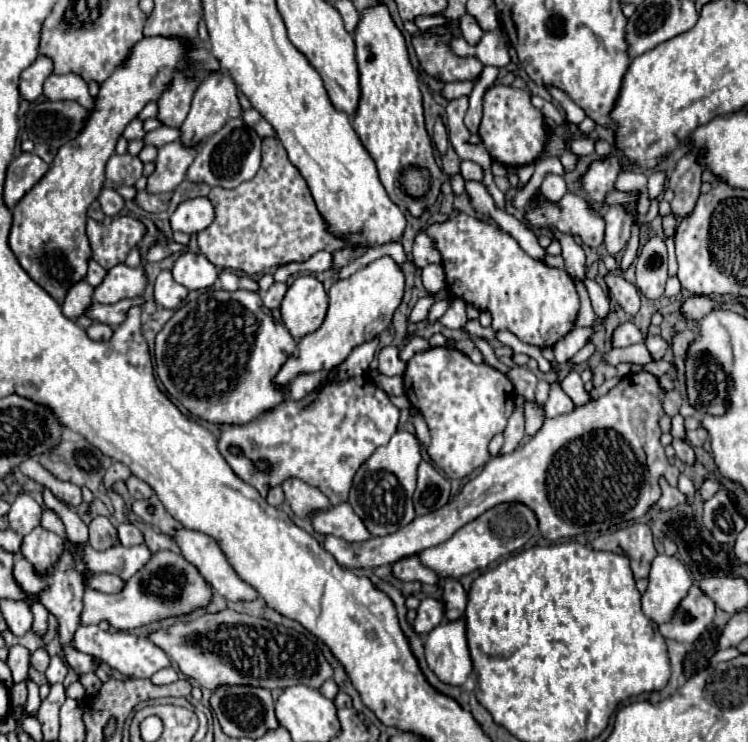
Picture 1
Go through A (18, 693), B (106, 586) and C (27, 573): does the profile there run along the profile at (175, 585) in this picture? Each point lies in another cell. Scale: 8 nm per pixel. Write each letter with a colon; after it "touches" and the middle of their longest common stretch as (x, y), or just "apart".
A: apart
B: touches (107, 593)
C: touches (82, 606)

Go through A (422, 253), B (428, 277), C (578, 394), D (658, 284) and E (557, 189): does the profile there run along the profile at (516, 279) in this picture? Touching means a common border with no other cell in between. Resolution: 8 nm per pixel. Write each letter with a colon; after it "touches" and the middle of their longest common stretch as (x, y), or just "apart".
A: touches (433, 246)
B: touches (444, 274)
C: apart
D: apart
E: apart

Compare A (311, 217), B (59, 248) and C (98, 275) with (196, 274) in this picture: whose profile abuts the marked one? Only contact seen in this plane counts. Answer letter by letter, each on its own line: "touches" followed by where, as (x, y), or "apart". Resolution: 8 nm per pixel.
A: touches (211, 262)
B: apart
C: apart

